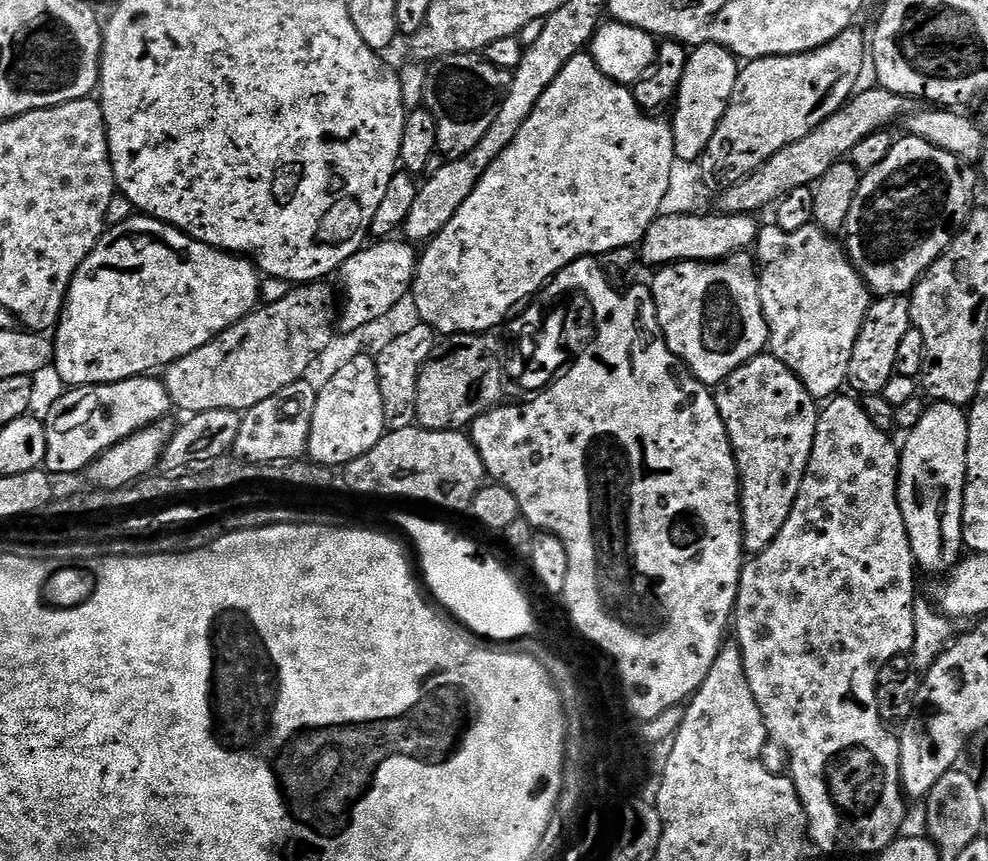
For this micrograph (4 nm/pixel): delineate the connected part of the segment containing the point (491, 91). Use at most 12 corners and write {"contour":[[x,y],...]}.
{"contour":[[483,55],[431,61],[423,107],[441,156],[482,142],[509,79]]}

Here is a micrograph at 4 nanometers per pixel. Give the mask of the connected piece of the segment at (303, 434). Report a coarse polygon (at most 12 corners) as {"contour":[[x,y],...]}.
{"contour":[[304,379],[240,418],[241,460],[308,451],[316,389]]}

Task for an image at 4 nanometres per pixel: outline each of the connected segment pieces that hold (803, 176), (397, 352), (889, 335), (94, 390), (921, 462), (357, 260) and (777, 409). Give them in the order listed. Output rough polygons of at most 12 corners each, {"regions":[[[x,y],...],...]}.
{"regions":[[[857,91],[806,138],[719,193],[724,214],[760,214],[816,180],[913,97]],[[423,322],[374,359],[387,431],[416,424],[418,378],[438,343]],[[908,296],[873,299],[850,354],[847,387],[879,396],[912,327]],[[152,374],[73,387],[44,420],[44,468],[83,473],[173,411]],[[932,402],[900,453],[917,565],[962,559],[968,417]],[[384,238],[346,258],[340,332],[375,325],[411,293],[417,249]],[[771,354],[715,385],[744,550],[786,526],[818,401]]]}

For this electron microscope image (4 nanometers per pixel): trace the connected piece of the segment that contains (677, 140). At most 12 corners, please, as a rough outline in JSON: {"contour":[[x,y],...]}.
{"contour":[[720,44],[689,51],[670,115],[677,161],[695,165],[741,67]]}

